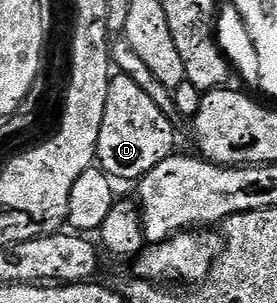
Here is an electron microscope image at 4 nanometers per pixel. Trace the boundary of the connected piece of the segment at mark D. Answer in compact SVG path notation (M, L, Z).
M119 73L113 74L110 81L110 93L106 93L106 113L102 113L102 133L98 133L98 145L96 146L96 158L99 166L108 172L113 180L132 179L139 181L154 165L166 161L177 150L176 147L176 127L172 124L173 120L154 101L148 94L139 87L135 81L130 81L130 77Z

